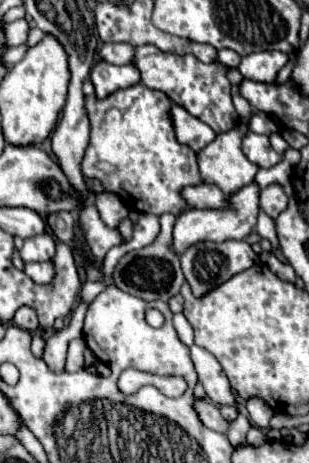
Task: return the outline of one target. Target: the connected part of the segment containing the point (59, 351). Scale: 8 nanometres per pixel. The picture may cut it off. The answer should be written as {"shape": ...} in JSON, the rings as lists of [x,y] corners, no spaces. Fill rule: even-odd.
{"shape":[[[80,302],[72,314],[72,320],[70,324],[56,332],[54,336],[50,336],[46,340],[46,348],[44,348],[44,362],[48,364],[48,368],[52,372],[64,372],[64,364],[66,364],[66,348],[68,348],[68,342],[72,338],[76,338],[78,334],[82,334],[82,322],[84,322],[84,316],[88,312],[88,302]]]}

